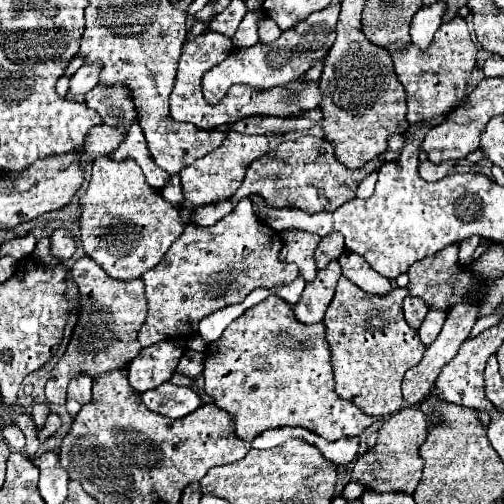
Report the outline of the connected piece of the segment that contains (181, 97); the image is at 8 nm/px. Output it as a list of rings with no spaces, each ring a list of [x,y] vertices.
[[[205,31],[193,43],[183,45],[179,67],[177,67],[177,79],[175,79],[175,87],[171,93],[171,113],[173,113],[175,121],[189,121],[189,123],[197,125],[199,129],[211,131],[211,129],[219,129],[225,125],[233,125],[235,121],[251,117],[251,115],[295,117],[303,111],[321,107],[323,97],[321,97],[319,83],[305,81],[305,75],[293,79],[289,85],[279,85],[279,87],[271,87],[271,89],[253,89],[244,84],[236,84],[227,91],[227,97],[223,97],[215,105],[209,105],[201,93],[201,77],[213,65],[221,63],[229,55],[231,47],[233,47],[231,39],[221,33],[215,33],[215,31]]]

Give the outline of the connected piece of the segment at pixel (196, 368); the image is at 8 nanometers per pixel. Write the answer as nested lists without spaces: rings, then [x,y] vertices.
[[[185,351],[185,355],[181,357],[181,363],[177,367],[177,373],[181,373],[181,375],[195,381],[203,373],[203,359],[205,359],[205,355]]]

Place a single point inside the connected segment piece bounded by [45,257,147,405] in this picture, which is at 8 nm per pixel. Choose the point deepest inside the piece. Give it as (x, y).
(105, 338)

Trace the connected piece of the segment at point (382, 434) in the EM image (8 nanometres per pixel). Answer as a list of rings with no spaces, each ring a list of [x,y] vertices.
[[[403,407],[395,415],[391,415],[383,427],[379,429],[379,441],[375,447],[371,447],[359,461],[355,463],[351,471],[351,479],[363,481],[367,489],[373,491],[409,491],[413,493],[415,487],[421,481],[423,473],[423,457],[419,455],[421,443],[427,439],[427,421],[425,415],[419,411],[419,407]]]

